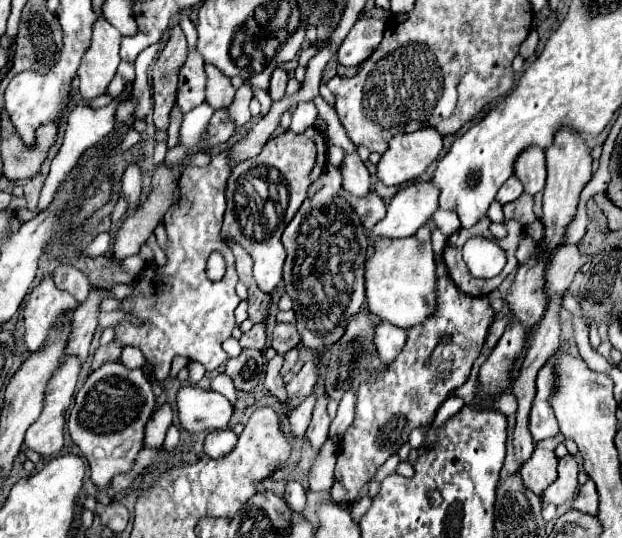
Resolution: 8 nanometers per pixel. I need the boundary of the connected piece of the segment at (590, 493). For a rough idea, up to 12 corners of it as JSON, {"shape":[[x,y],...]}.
{"shape":[[592,480],[580,486],[574,510],[598,512],[598,494]]}

